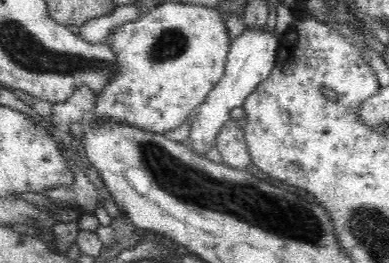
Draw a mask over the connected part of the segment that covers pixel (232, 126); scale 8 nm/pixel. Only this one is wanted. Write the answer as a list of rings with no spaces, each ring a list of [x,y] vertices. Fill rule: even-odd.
[[[229,119],[219,131],[215,147],[221,155],[221,160],[227,166],[237,170],[249,171],[252,158],[247,148],[244,129],[237,120]]]

